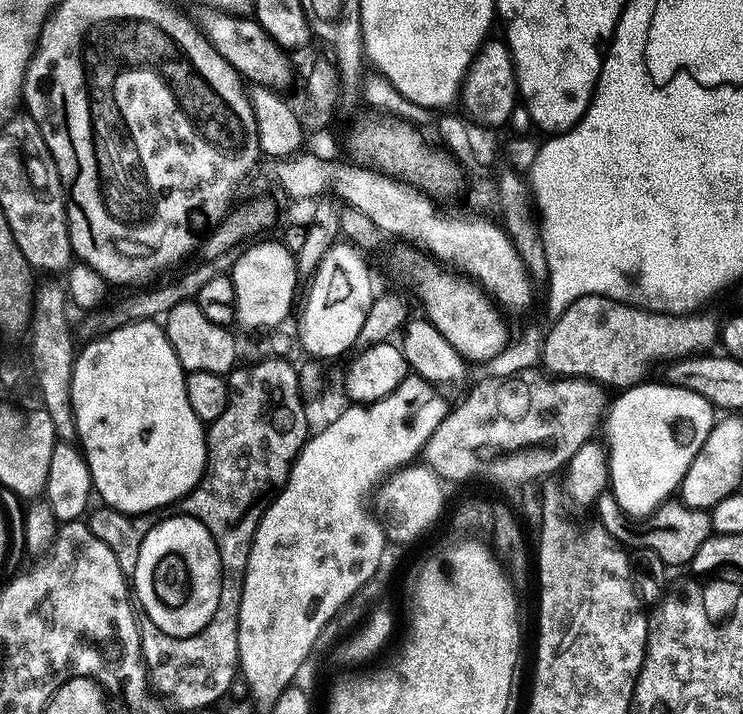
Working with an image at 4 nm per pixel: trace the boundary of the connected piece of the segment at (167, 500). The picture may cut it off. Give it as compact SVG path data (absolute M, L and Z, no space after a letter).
M155 319L122 325L79 349L72 374L78 447L92 475L95 495L101 496L107 507L129 514L152 514L155 508L183 501L204 476L208 463L206 428L186 398L185 375L174 346Z

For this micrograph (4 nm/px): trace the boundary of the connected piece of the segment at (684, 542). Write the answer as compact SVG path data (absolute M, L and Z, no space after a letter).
M605 490L595 500L594 510L600 515L597 516L599 523L605 526L620 524L620 529L615 529L614 535L621 545L629 549L649 548L654 550L654 554L658 554L658 558L662 558L666 566L691 565L694 554L698 554L698 546L702 546L702 542L706 542L706 538L713 535L711 515L703 508L691 508L676 498L665 500L650 515L633 522L620 509L614 494L610 490Z

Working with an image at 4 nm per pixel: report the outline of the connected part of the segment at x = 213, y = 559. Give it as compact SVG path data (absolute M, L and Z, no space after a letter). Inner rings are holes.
M177 514L169 520L157 519L152 529L146 534L146 538L142 538L142 550L138 550L138 566L134 566L134 574L130 577L130 588L134 593L134 600L139 611L143 615L144 612L148 615L149 622L162 635L172 636L171 639L177 641L198 635L206 626L206 622L210 622L210 618L216 616L218 598L222 594L223 577L224 571L218 554L218 546L210 530L206 530L206 526L198 522L198 518ZM167 564L172 564L172 569L169 570L168 576L163 576L160 568L166 567Z

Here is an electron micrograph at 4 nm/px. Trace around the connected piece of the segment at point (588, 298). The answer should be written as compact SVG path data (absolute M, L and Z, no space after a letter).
M583 295L557 315L554 321L552 328L548 328L545 333L542 346L540 360L547 367L545 369L562 378L594 380L602 386L614 386L616 390L641 383L647 377L648 364L654 360L668 362L706 352L711 349L710 343L714 344L716 340L716 325L706 312L666 315L664 312L651 312L645 307L620 303L602 295Z

